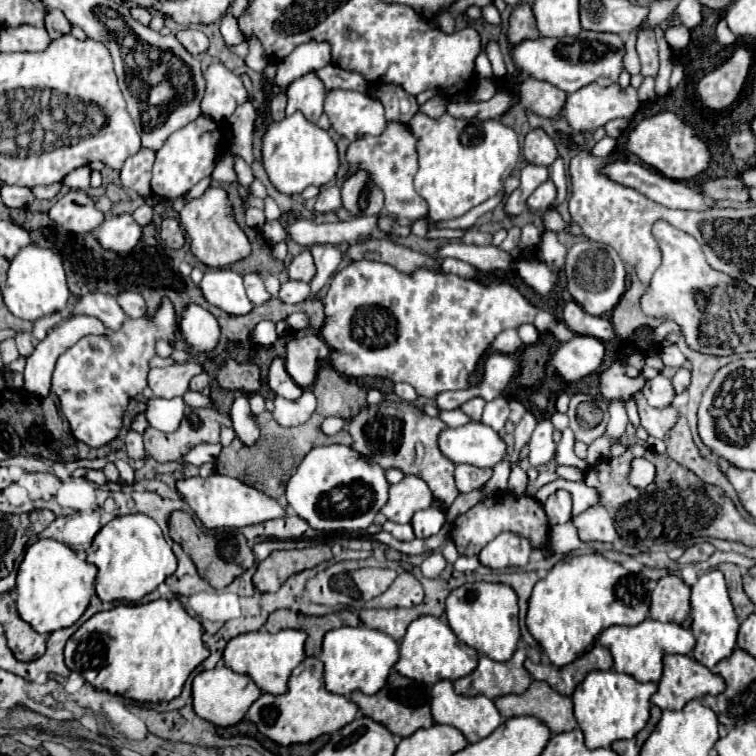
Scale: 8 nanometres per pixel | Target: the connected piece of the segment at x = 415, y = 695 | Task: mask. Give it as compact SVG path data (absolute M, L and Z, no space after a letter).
M391 672L387 688L383 686L377 694L373 696L365 696L363 692L353 692L349 696L361 710L363 716L373 718L375 722L381 722L389 732L397 734L397 736L411 736L413 732L417 732L419 728L429 728L433 726L433 718L431 718L431 708L429 708L429 694L423 686L417 686L413 680L403 678L397 672Z

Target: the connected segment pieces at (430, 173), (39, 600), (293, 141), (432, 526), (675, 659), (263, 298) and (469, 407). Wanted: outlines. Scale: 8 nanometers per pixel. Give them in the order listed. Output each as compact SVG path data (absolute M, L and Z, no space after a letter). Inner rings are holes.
M417 112L411 118L409 126L413 128L415 136L419 138L419 142L417 142L419 172L415 176L415 190L429 204L429 216L433 220L459 218L465 212L469 212L473 206L495 196L503 188L503 182L513 172L513 168L519 160L519 154L521 154L517 134L499 120L453 118L451 114L443 114L441 118L429 118L429 116L419 116L419 112Z
M51 538L37 540L27 548L17 570L17 612L39 634L73 626L95 594L95 576L97 566L81 560L67 544Z
M295 112L293 116L283 118L279 122L269 122L261 142L263 168L271 184L283 194L301 194L307 186L325 186L335 178L339 170L335 142L325 130L307 122L301 112Z
M427 508L427 510L421 510L413 516L411 526L413 526L417 538L427 538L427 536L437 534L441 530L443 522L445 522L445 514L441 510Z
M665 654L663 676L659 690L651 696L651 702L661 710L681 710L691 700L701 700L705 694L721 694L725 682L709 668L693 660L691 656Z
M245 274L243 280L245 280L247 296L255 306L259 306L259 304L263 304L263 302L267 302L271 298L271 294L265 290L265 284L263 284L259 274Z
M473 398L473 400L469 400L469 402L465 402L465 404L461 406L461 410L463 410L471 420L481 420L483 408L485 408L485 400L483 400L483 398Z

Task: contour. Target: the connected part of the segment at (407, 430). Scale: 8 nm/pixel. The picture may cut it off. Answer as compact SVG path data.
M379 402L375 406L365 406L351 418L325 418L321 424L321 432L333 436L339 430L349 432L351 448L357 450L363 458L375 462L383 470L399 468L403 474L415 474L427 482L433 490L437 502L453 504L459 496L459 490L453 480L455 464L447 460L439 446L439 432L447 426L439 418L427 416L423 410L415 408L411 402Z

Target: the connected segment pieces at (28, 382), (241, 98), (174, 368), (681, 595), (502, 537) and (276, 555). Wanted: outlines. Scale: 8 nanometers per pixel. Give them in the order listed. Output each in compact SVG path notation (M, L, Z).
M73 316L53 328L27 358L23 372L23 388L39 398L45 398L49 394L51 374L57 358L61 356L61 352L71 348L77 340L87 334L105 334L103 322L93 316Z
M211 64L205 72L205 80L207 90L201 100L201 110L215 122L225 122L239 104L251 100L241 78L223 64Z
M195 362L171 364L167 368L151 368L149 372L149 388L157 398L177 398L189 390L189 380L203 372Z
M667 574L659 578L653 594L651 594L651 618L659 622L675 622L679 626L689 628L689 594L691 588L675 574Z
M503 532L481 550L481 564L491 570L503 570L511 566L523 568L527 566L531 552L533 550L525 538Z
M327 544L303 548L303 550L279 550L271 552L263 562L257 564L253 584L259 592L277 592L281 584L291 576L307 568L315 568L321 562L333 558Z

